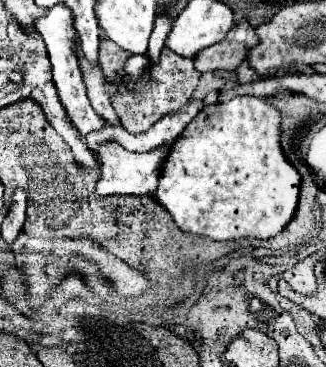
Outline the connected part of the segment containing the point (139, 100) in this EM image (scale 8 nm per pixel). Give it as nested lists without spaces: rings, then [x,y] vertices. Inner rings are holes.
[[[104,40],[100,42],[100,56],[98,62],[104,70],[104,76],[118,84],[118,94],[112,98],[112,106],[116,110],[116,114],[122,120],[122,126],[130,132],[130,134],[142,134],[146,130],[150,130],[158,120],[162,120],[166,114],[170,112],[178,112],[182,106],[188,104],[200,74],[194,70],[192,58],[184,58],[176,52],[172,52],[170,48],[162,48],[160,54],[160,62],[158,64],[150,64],[144,74],[132,82],[126,72],[122,70],[124,60],[130,56],[130,52],[118,48],[112,40]]]

